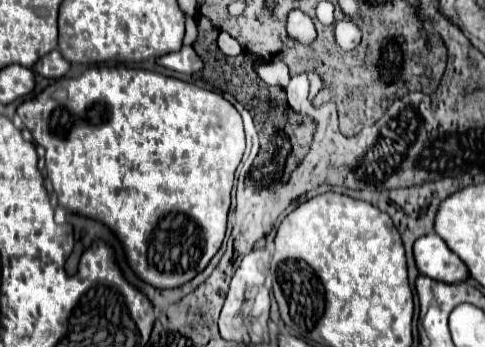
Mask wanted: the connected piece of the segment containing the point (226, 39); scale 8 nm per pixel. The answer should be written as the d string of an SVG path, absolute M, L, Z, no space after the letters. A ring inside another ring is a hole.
M219 32L217 46L219 46L219 50L221 50L225 56L237 56L237 54L243 52L241 46L239 46L239 42L237 42L235 38L231 38L227 32Z

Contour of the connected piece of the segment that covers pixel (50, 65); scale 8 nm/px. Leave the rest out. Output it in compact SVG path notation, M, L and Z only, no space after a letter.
M53 50L53 52L45 54L43 58L39 58L39 62L35 62L35 66L31 70L45 78L61 78L69 70L69 62L61 56L59 50Z

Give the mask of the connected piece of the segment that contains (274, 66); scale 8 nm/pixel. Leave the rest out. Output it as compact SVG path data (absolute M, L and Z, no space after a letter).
M268 62L255 64L255 70L259 78L263 82L267 82L269 86L281 86L285 88L289 82L289 72L287 65L283 62Z

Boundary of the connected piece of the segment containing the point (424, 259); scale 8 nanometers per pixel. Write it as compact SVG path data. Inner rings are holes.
M427 234L415 242L415 262L421 274L439 282L467 282L469 268L461 258L447 248L447 244L437 234Z

